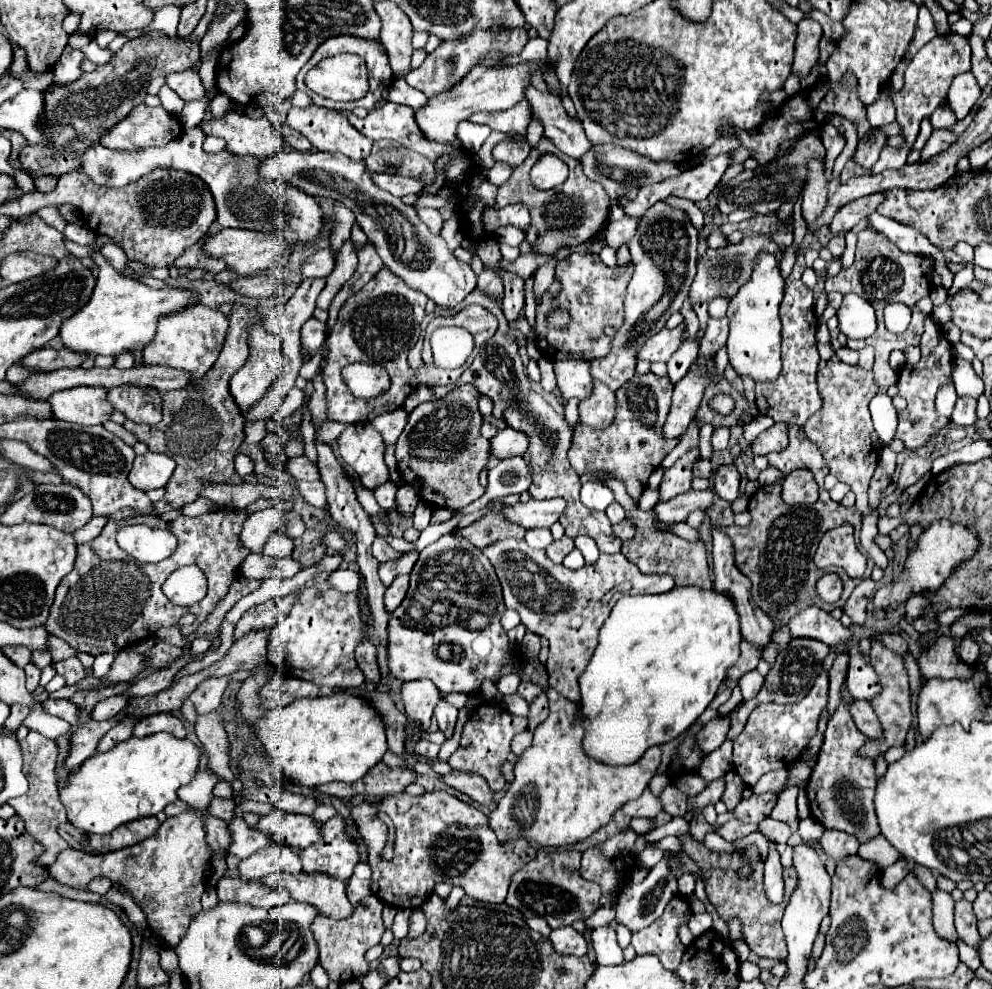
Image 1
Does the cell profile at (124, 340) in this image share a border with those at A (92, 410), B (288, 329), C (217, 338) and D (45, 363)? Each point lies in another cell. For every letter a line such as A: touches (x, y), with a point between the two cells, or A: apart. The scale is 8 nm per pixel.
A: apart
B: apart
C: touches (164, 316)
D: touches (74, 350)

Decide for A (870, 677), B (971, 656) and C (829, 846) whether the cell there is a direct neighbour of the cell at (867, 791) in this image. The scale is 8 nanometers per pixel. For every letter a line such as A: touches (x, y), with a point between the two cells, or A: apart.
A: touches (848, 692)
B: apart
C: touches (845, 831)

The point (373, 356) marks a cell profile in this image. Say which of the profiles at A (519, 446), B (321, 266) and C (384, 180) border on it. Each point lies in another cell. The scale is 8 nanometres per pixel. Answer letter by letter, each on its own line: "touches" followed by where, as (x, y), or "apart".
A: apart
B: apart
C: apart

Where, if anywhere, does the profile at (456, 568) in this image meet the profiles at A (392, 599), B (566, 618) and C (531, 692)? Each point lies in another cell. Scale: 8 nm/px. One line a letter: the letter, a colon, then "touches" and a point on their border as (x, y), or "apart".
A: touches (404, 596)
B: touches (496, 577)
C: touches (533, 683)

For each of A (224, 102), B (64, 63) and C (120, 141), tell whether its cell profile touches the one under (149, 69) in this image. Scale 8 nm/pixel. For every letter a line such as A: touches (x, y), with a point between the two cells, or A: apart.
A: apart
B: touches (69, 83)
C: touches (120, 120)

